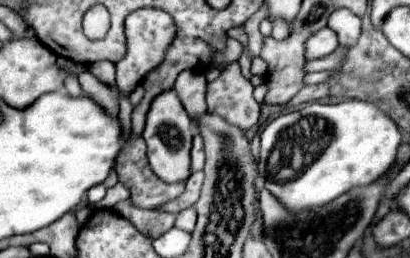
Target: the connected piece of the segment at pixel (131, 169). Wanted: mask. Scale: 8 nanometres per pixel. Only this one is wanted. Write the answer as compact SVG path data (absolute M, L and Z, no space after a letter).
M131 137L115 163L119 181L131 189L131 201L143 209L155 209L161 203L167 203L183 193L183 183L161 183L153 175L147 157L145 141L141 137Z

